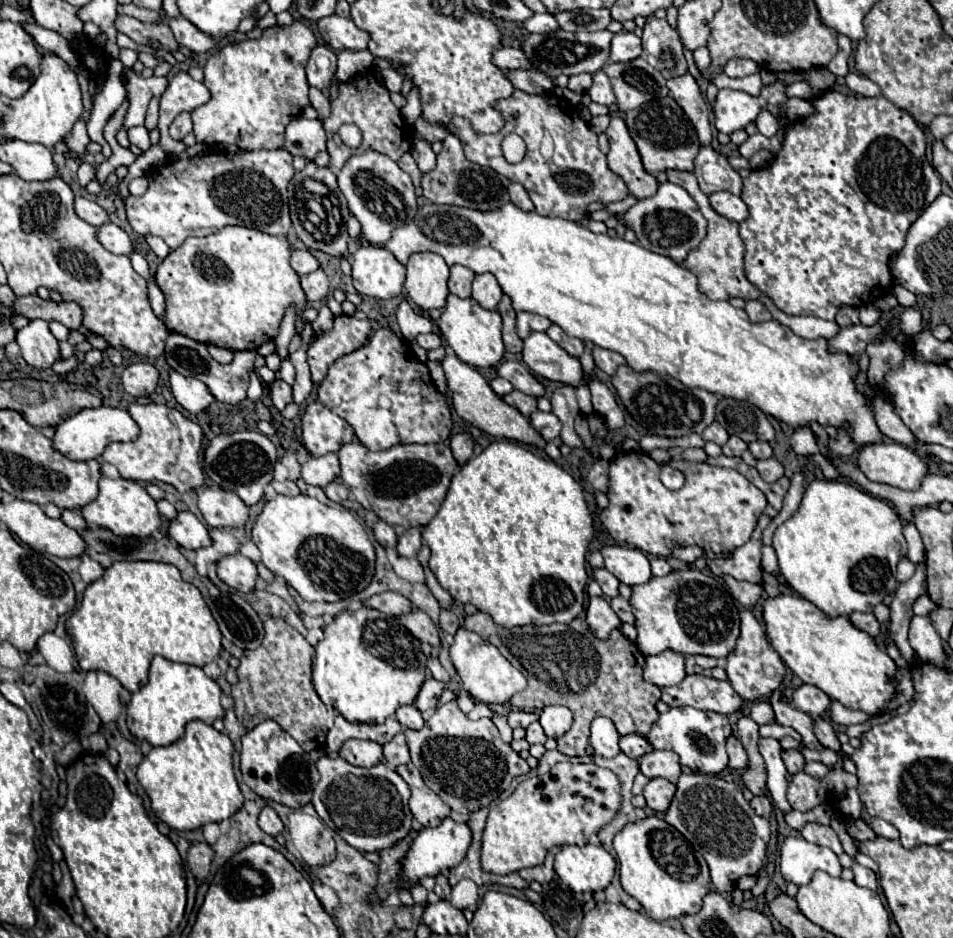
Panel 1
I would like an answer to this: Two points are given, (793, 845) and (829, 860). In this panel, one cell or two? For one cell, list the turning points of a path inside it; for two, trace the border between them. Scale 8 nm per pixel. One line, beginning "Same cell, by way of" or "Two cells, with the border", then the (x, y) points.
Same cell, by way of (807, 853), (823, 856)

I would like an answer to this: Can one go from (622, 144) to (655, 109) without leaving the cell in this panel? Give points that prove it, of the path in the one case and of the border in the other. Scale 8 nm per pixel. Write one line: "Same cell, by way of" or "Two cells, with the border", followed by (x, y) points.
Two cells, with the border (625, 119), (628, 132), (640, 153), (642, 166), (644, 166), (646, 172), (655, 175)

